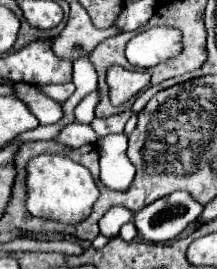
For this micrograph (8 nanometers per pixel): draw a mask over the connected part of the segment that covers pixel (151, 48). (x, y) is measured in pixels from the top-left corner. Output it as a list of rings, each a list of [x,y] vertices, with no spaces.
[[[154,26],[136,34],[126,44],[126,58],[136,68],[150,68],[172,60],[182,52],[182,36],[178,28]]]

